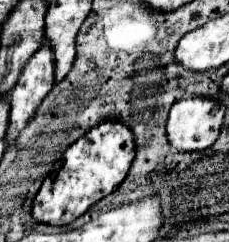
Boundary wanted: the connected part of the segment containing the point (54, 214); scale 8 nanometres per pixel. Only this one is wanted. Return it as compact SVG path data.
M103 121L73 143L65 155L61 169L51 177L53 183L43 181L35 201L33 217L47 225L67 225L81 217L93 203L113 193L127 177L135 159L135 137L131 129L121 121Z

